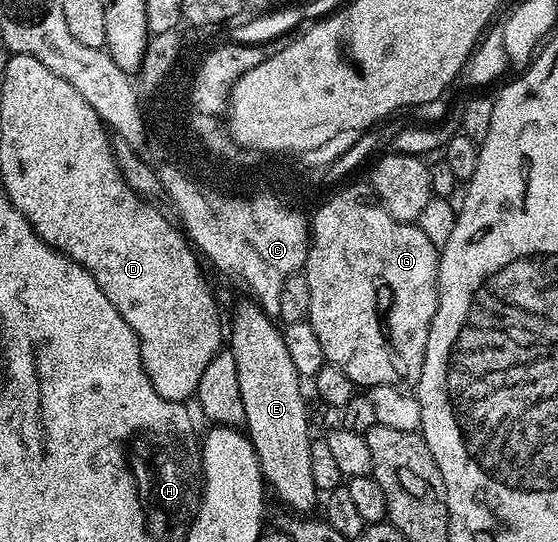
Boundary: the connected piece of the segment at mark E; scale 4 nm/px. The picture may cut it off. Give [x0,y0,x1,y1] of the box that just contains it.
[228,299,320,515]

